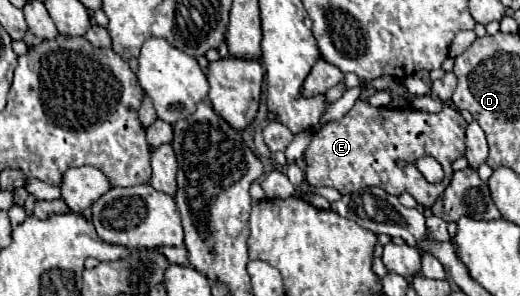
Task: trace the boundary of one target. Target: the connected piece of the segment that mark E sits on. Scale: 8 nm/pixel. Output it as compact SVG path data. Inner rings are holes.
M358 100L354 104L354 108L342 118L342 120L332 120L328 122L320 132L314 134L312 142L308 144L304 158L306 158L306 182L310 186L330 186L336 188L340 194L352 194L356 190L368 188L368 186L378 186L382 190L386 190L392 196L400 196L404 192L408 192L418 204L422 204L424 208L430 208L434 204L434 200L446 190L446 186L452 180L452 162L464 156L464 130L466 130L466 120L460 116L458 110L444 106L442 112L438 114L428 114L422 110L414 110L414 108L376 108L370 106L366 100ZM420 156L432 156L436 158L442 168L444 168L444 180L440 184L428 184L424 180L424 176L416 170L416 166L412 166L416 162L416 158ZM396 160L404 160L410 166L406 168L398 168Z

